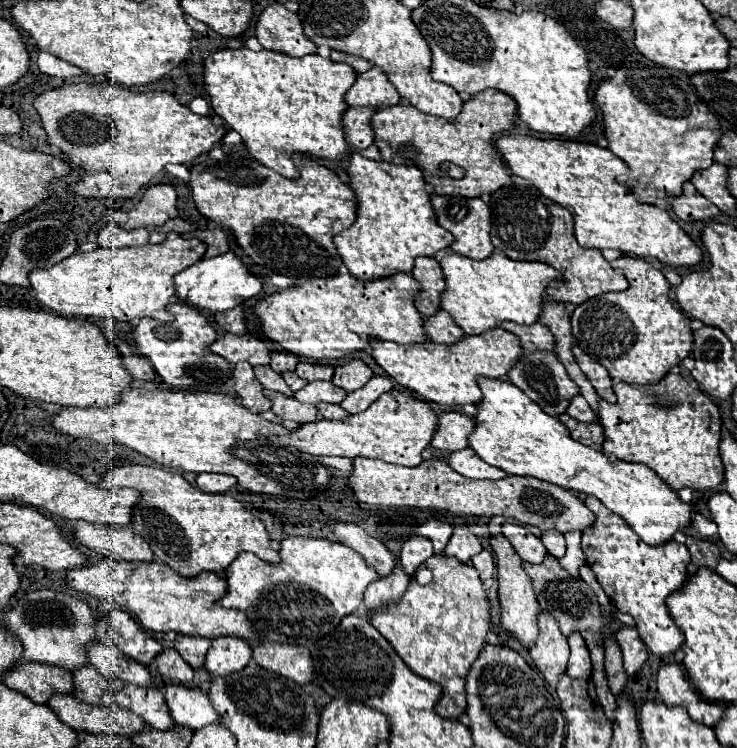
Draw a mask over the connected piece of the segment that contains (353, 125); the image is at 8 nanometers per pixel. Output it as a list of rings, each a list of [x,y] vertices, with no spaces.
[[[350,107],[344,113],[344,131],[354,149],[366,149],[374,143],[374,129],[370,125],[374,111],[374,107]]]

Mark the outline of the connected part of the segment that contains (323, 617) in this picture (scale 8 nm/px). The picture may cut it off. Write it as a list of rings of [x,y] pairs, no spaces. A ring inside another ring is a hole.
[[[290,537],[290,539],[284,539],[280,545],[282,545],[280,549],[282,561],[276,565],[264,563],[256,559],[252,553],[240,553],[240,559],[236,559],[226,569],[228,593],[220,599],[220,605],[244,611],[254,623],[260,637],[264,637],[266,641],[308,647],[310,643],[316,643],[332,629],[336,629],[346,615],[354,613],[362,603],[366,587],[378,581],[380,575],[356,551],[352,551],[342,543],[334,543],[330,539]]]

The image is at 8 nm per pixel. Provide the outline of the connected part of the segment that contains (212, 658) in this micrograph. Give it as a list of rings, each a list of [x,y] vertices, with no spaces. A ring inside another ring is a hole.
[[[218,637],[212,641],[204,667],[212,677],[228,677],[242,671],[250,659],[252,649],[246,641],[240,641],[238,637]]]

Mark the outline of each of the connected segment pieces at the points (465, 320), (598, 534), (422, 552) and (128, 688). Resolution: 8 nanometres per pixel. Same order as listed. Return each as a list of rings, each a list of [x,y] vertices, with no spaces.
[[[450,253],[440,259],[446,291],[440,307],[452,315],[452,319],[464,329],[466,335],[482,335],[502,321],[514,321],[518,325],[532,325],[540,319],[544,307],[544,293],[548,283],[564,281],[562,273],[548,267],[546,263],[512,261],[506,255],[494,253],[484,261],[472,261]]]
[[[586,497],[584,501],[596,517],[594,527],[582,533],[582,549],[586,553],[586,563],[596,573],[598,583],[610,597],[610,601],[622,611],[630,613],[636,621],[642,641],[654,655],[670,655],[678,651],[684,643],[684,633],[676,627],[668,613],[666,597],[682,589],[688,579],[690,551],[686,545],[668,541],[664,545],[646,545],[622,517],[616,517],[606,509],[596,497]]]
[[[410,537],[400,553],[400,567],[412,579],[414,571],[434,555],[432,543],[426,537]]]
[[[124,685],[120,693],[116,693],[116,705],[134,711],[138,717],[144,717],[152,729],[174,729],[176,723],[168,713],[168,705],[164,693],[156,687],[140,689],[134,685]]]

